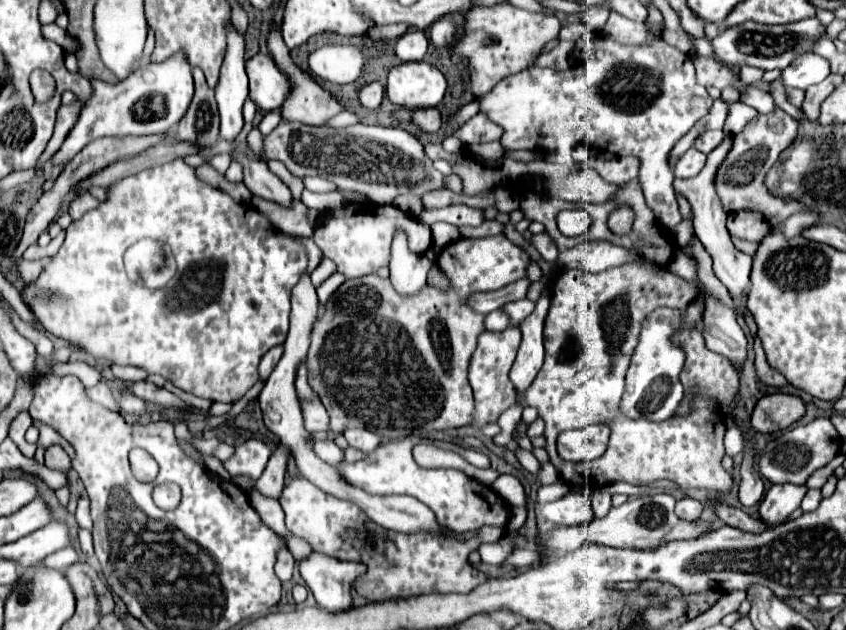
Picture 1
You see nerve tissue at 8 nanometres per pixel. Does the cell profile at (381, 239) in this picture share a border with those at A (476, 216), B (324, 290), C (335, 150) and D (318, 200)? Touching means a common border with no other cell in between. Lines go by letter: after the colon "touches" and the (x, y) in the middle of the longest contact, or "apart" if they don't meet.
A: touches (421, 221)
B: touches (341, 273)
C: touches (380, 204)
D: touches (335, 210)

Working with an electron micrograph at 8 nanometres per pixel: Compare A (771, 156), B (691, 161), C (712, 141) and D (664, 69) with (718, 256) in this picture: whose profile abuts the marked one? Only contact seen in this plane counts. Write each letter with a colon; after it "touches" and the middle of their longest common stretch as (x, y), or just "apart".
A: touches (715, 177)
B: touches (695, 174)
C: touches (717, 146)
D: touches (672, 186)

